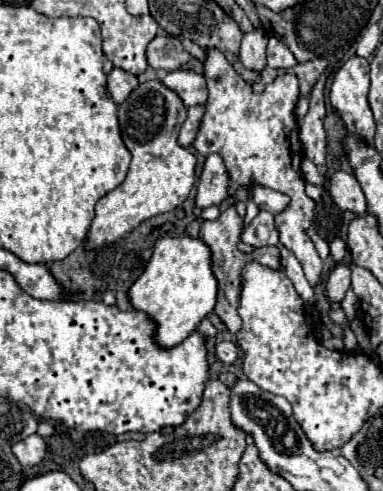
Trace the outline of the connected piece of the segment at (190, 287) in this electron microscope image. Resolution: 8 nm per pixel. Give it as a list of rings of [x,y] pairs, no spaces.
[[[188,235],[158,239],[144,273],[134,281],[128,297],[132,309],[146,313],[154,321],[156,345],[162,349],[176,347],[212,313],[216,303],[216,279],[210,267],[208,245]]]

